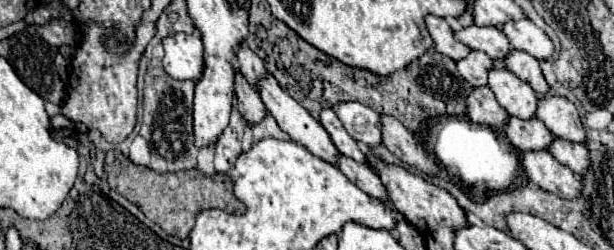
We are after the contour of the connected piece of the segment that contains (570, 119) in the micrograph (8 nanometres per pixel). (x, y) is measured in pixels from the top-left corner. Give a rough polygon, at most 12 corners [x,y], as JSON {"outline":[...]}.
{"outline":[[539,95],[535,117],[555,137],[585,143],[577,107]]}

